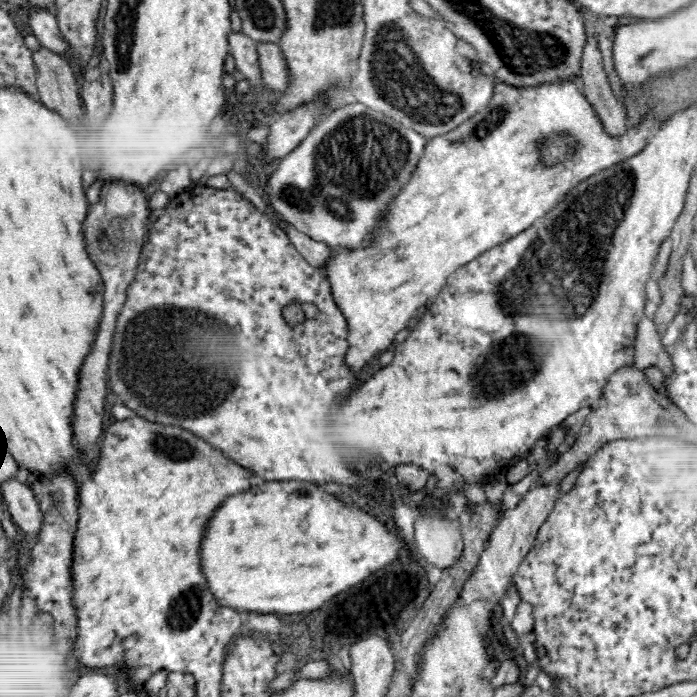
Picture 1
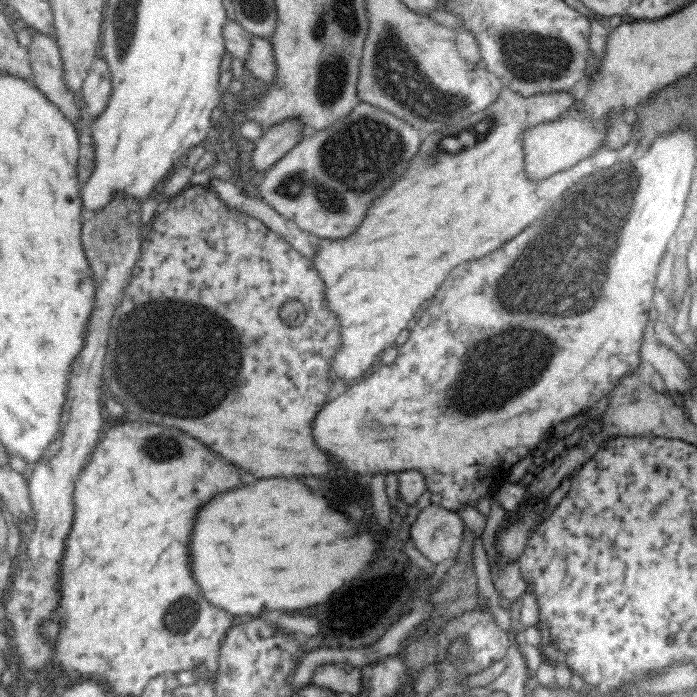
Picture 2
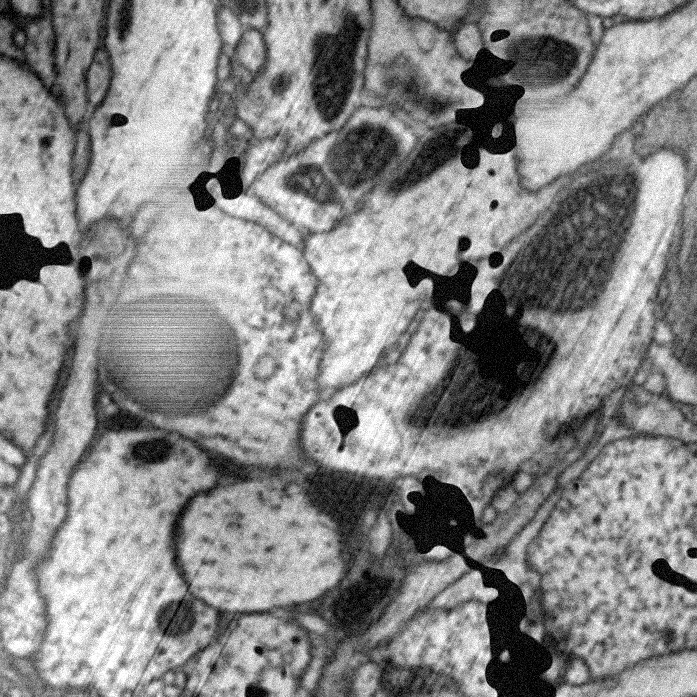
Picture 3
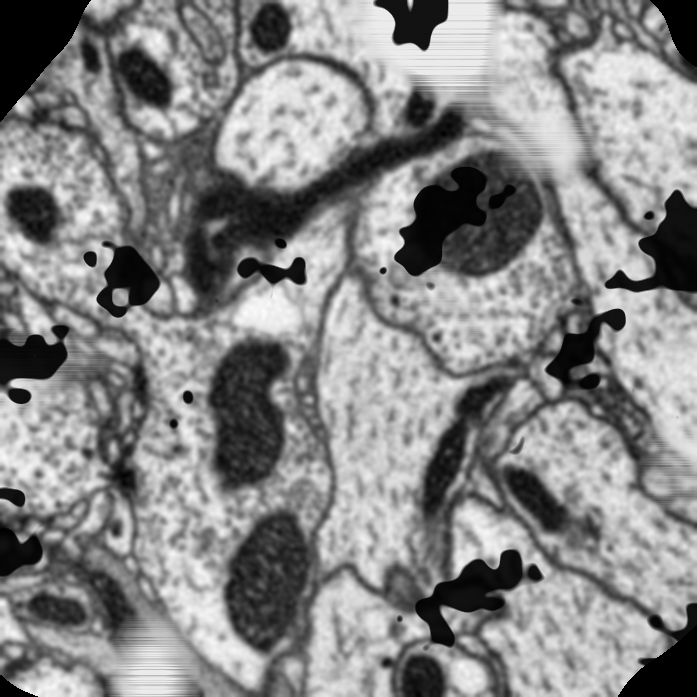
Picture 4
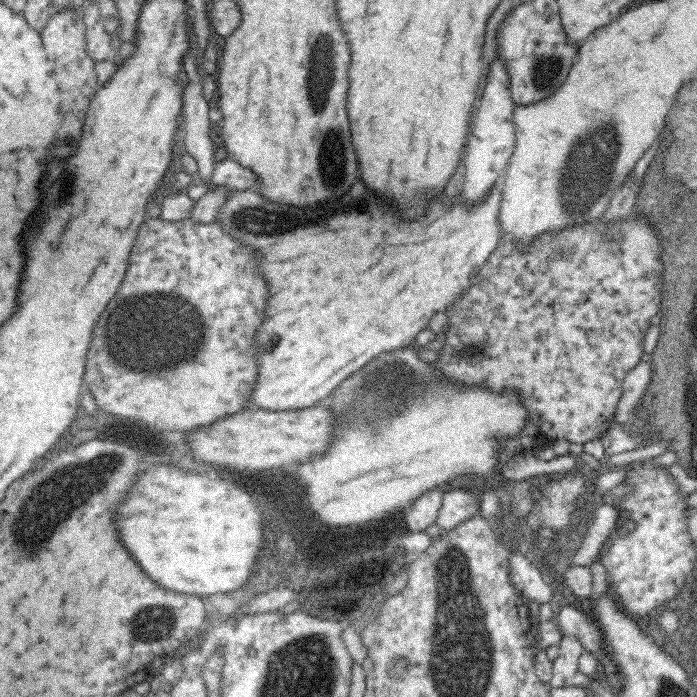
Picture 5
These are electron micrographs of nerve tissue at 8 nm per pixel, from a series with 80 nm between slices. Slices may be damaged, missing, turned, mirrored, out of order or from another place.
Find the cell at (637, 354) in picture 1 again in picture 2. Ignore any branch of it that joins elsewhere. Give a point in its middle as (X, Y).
(653, 352)

